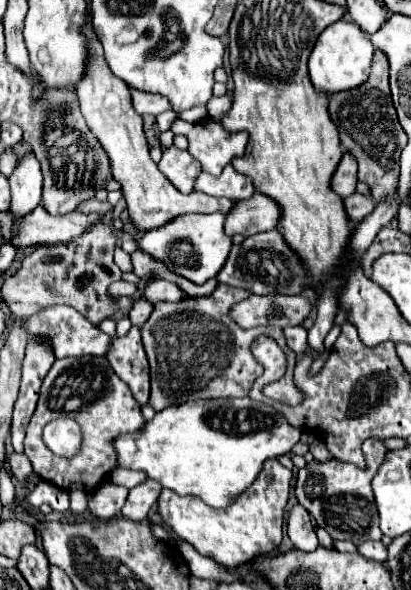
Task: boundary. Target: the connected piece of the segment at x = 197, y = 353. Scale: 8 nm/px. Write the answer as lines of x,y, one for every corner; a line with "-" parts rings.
219,285
211,295
207,297
199,297
199,299
183,299
179,303
169,303
169,301
159,301
153,307
151,317
147,319
147,323
141,327
141,335
145,339
145,353
151,365
151,399
149,405
157,411
177,405
177,403
187,403
187,401
197,401
197,399
219,399
219,397
245,397
253,385
253,381
263,373
263,367
259,365
259,361
255,361
253,353
251,353
251,343
257,335
271,335
279,347
285,351
287,355
287,371
283,375
281,381
267,385
267,389
263,389
263,393
271,399
277,399
285,405
297,405
301,403
301,393
297,391
297,387
293,385
293,369
295,369
295,353
289,351
281,327
255,327
255,329
241,329
237,327
237,323
233,323
229,311
235,303
239,303
241,299
245,299
249,295
249,291
245,289
237,289
237,287
229,287
229,285

